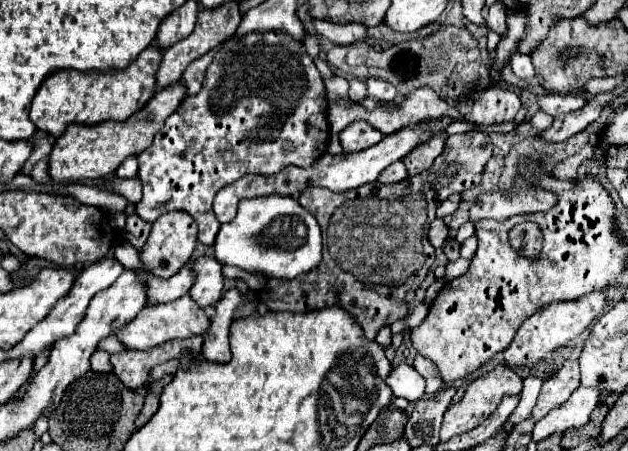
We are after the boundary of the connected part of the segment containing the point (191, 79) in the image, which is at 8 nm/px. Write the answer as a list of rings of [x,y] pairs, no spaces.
[[[217,46],[215,50],[211,50],[209,54],[201,56],[199,60],[191,62],[189,68],[183,72],[183,78],[181,78],[181,80],[183,80],[183,84],[185,84],[185,96],[195,96],[195,92],[201,90],[201,82],[203,82],[205,70],[207,70],[207,66],[211,64],[211,60],[213,60],[213,56],[215,56],[217,50],[219,50],[219,46]]]

